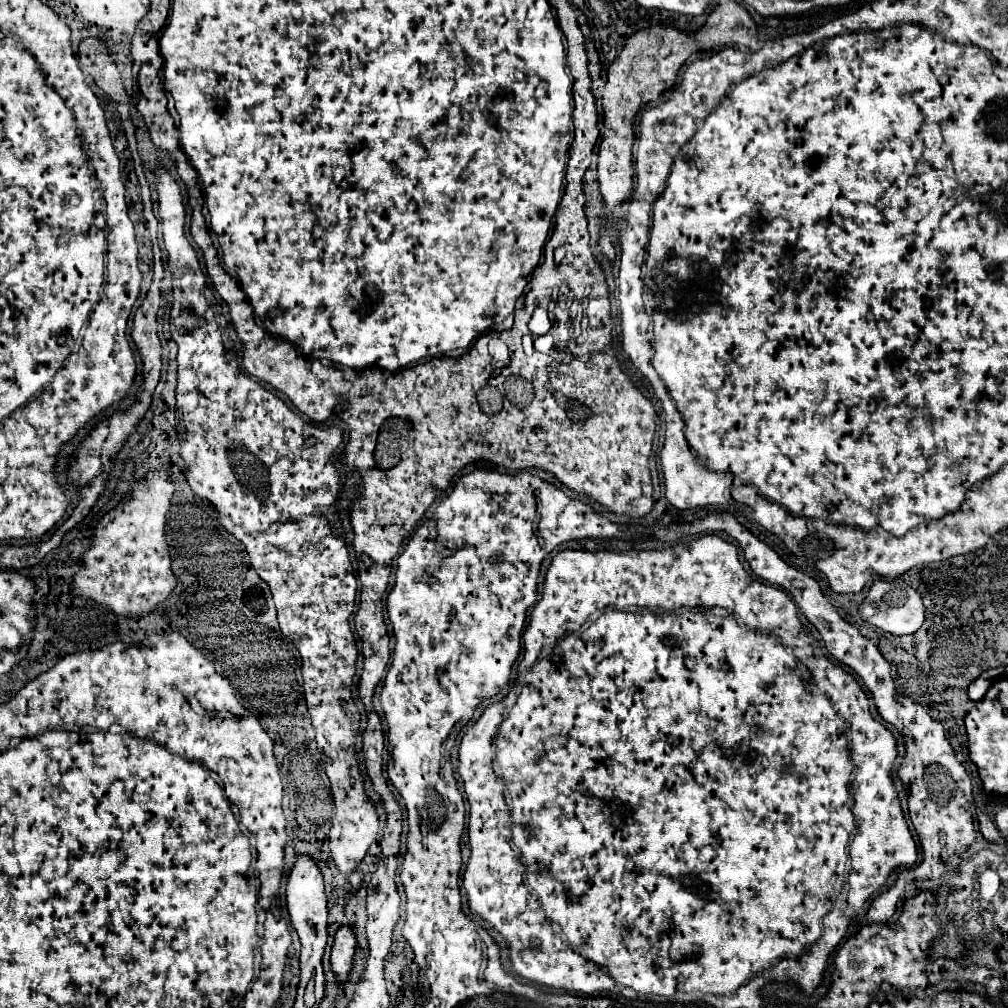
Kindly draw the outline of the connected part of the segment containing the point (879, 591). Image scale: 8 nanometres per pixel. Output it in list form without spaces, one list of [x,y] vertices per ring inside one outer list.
[[[878,579],[872,587],[868,597],[862,601],[860,609],[858,609],[860,617],[892,635],[912,635],[916,633],[922,623],[924,623],[924,605],[922,605],[922,597],[918,595],[918,591],[914,591],[910,585],[906,585],[904,581],[896,579],[896,581],[886,581],[886,579]]]

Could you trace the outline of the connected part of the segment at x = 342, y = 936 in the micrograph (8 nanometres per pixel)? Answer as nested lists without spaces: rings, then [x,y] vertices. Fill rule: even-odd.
[[[350,925],[340,927],[336,931],[332,953],[330,953],[330,967],[340,985],[344,985],[350,979],[350,971],[352,971],[352,935],[354,931]]]

